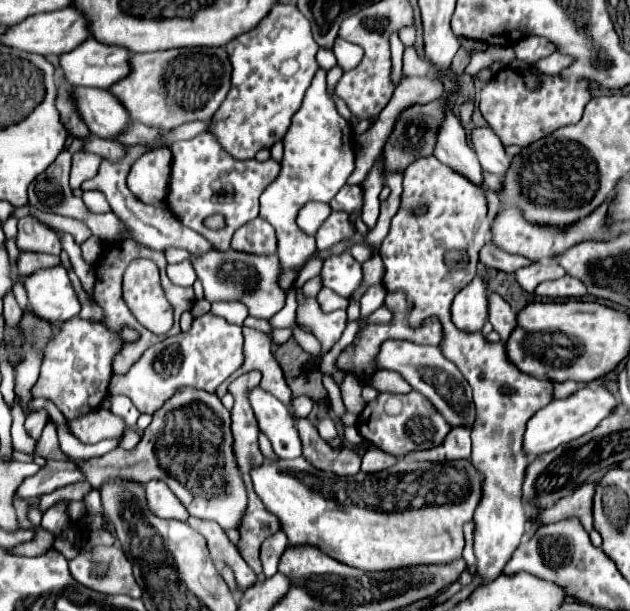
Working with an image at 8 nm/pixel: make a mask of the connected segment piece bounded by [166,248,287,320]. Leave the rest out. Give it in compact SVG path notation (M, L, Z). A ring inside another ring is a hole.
M166 250L166 260L172 264L174 260L186 260L190 258L194 262L194 270L198 274L198 280L204 286L204 298L208 302L216 300L240 300L248 306L250 316L254 318L272 318L282 306L287 292L280 290L278 276L281 270L277 253L270 256L250 256L244 252L208 252L200 258L192 258L186 250Z

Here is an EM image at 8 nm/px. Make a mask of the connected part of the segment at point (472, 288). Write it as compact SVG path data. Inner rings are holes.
M476 276L464 290L460 290L452 304L452 322L466 332L480 330L488 318L488 282Z

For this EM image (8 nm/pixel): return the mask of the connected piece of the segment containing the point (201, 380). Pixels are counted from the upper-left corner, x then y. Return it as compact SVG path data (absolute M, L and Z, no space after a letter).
M204 314L194 318L188 332L168 336L166 340L150 346L124 376L112 374L108 392L112 396L118 394L130 398L140 414L154 414L160 406L164 406L164 402L168 402L168 398L172 398L172 394L176 394L176 390L186 386L214 394L216 388L242 366L242 346L242 326L228 324L220 316Z

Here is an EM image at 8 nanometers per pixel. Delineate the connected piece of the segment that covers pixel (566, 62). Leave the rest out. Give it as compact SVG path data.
M550 54L550 56L546 56L546 58L540 58L538 62L534 62L532 66L536 68L536 70L540 70L540 74L560 74L560 70L564 70L566 66L570 66L570 62L572 62L572 58L568 58L568 56L562 56L562 54Z

